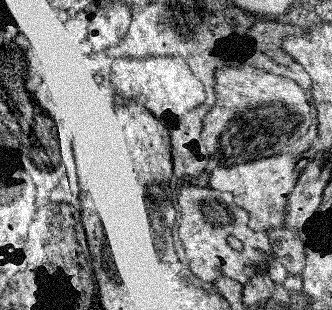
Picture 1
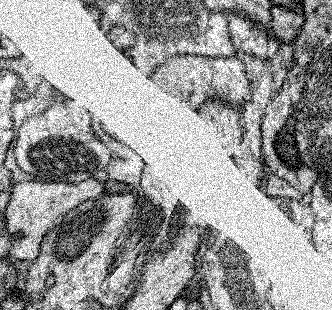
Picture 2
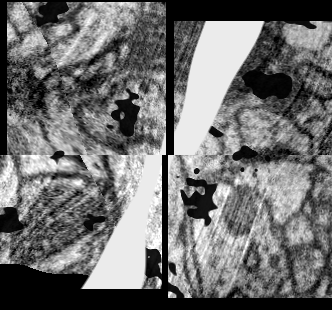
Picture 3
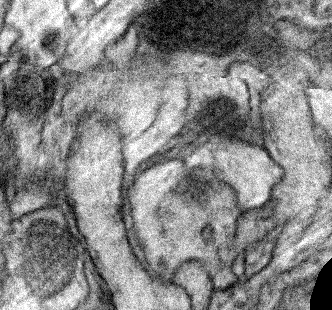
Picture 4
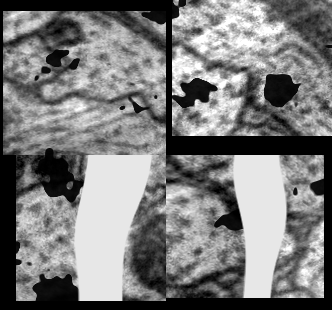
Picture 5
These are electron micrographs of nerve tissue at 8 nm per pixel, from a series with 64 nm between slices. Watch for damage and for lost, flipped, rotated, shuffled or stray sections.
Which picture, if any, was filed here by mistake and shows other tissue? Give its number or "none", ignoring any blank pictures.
5

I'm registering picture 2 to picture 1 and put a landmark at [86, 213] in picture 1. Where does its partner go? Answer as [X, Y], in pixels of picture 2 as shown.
[251, 168]

